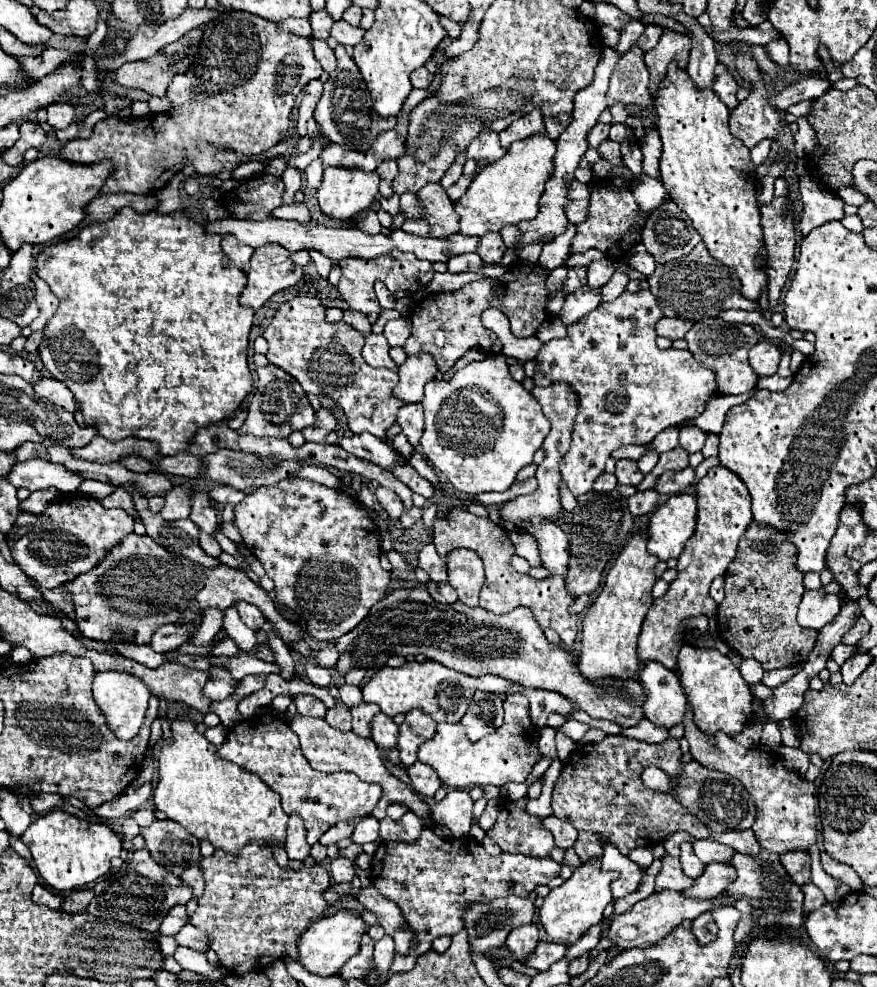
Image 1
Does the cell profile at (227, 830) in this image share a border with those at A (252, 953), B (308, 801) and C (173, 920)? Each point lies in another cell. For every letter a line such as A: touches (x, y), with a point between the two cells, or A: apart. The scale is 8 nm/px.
A: touches (242, 846)
B: touches (257, 776)
C: apart

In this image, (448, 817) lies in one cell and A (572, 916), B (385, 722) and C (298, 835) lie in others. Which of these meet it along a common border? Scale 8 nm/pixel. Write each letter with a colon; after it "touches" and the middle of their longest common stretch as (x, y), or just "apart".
A: apart
B: apart
C: apart

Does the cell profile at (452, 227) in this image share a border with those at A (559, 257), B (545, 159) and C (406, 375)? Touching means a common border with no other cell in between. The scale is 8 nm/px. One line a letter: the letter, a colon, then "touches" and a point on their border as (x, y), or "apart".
A: apart
B: touches (457, 216)
C: apart

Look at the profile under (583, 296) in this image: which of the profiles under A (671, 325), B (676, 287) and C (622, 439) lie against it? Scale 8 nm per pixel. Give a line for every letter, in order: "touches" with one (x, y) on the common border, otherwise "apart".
A: apart
B: apart
C: touches (584, 314)

